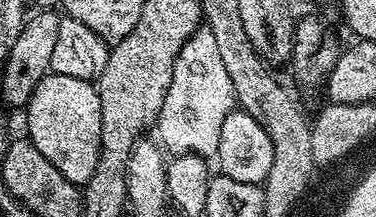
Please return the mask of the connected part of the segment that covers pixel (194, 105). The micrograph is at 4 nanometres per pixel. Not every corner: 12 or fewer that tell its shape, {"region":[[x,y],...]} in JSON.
{"region":[[202,24],[175,60],[156,133],[209,160],[237,97]]}

